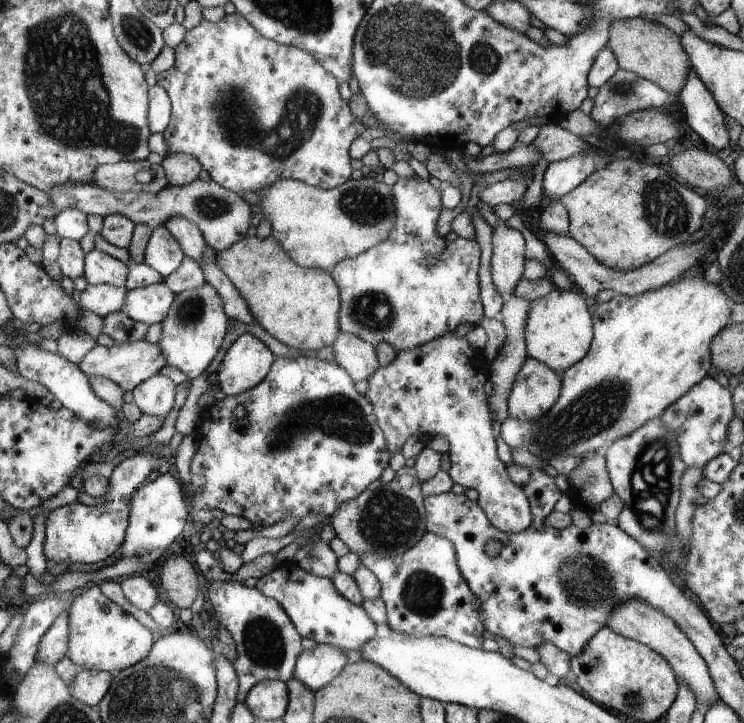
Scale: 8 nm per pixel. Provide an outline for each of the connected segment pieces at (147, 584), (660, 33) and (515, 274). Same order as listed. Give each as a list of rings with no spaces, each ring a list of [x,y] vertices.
[[[143,574],[127,576],[120,580],[124,596],[143,611],[150,610],[152,606],[158,604],[158,601],[164,599],[163,593],[156,590],[151,583]]]
[[[642,17],[614,20],[614,24],[610,26],[607,44],[616,56],[620,69],[651,80],[672,96],[681,92],[688,74],[692,71],[692,60],[681,42],[681,37],[656,20]]]
[[[504,223],[492,228],[492,280],[498,294],[503,297],[514,293],[516,284],[524,274],[526,242],[519,230]]]

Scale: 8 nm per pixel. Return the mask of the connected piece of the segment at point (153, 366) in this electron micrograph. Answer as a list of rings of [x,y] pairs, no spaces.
[[[142,339],[134,342],[118,343],[111,347],[98,345],[94,350],[90,350],[77,365],[87,377],[102,376],[102,378],[108,378],[112,382],[116,382],[126,392],[134,390],[138,384],[158,374],[164,366],[168,365],[168,360],[164,358],[159,343],[151,343]]]

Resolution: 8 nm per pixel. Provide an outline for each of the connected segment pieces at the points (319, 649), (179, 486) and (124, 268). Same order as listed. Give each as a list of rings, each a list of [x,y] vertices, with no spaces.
[[[317,643],[314,648],[302,651],[294,668],[293,678],[316,692],[333,681],[347,662],[348,658],[342,648]]]
[[[170,472],[158,475],[156,480],[142,486],[134,494],[132,507],[129,508],[129,529],[126,529],[122,556],[140,556],[142,552],[150,553],[156,548],[168,551],[190,522],[189,514],[186,490],[176,474]]]
[[[92,249],[86,253],[83,276],[88,284],[124,286],[129,265],[107,253]]]

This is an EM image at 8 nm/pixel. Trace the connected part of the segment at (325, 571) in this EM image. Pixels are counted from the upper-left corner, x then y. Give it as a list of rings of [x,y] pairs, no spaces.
[[[320,538],[312,544],[305,544],[298,550],[292,561],[298,563],[302,570],[319,577],[332,578],[338,571],[338,558],[328,543]]]

